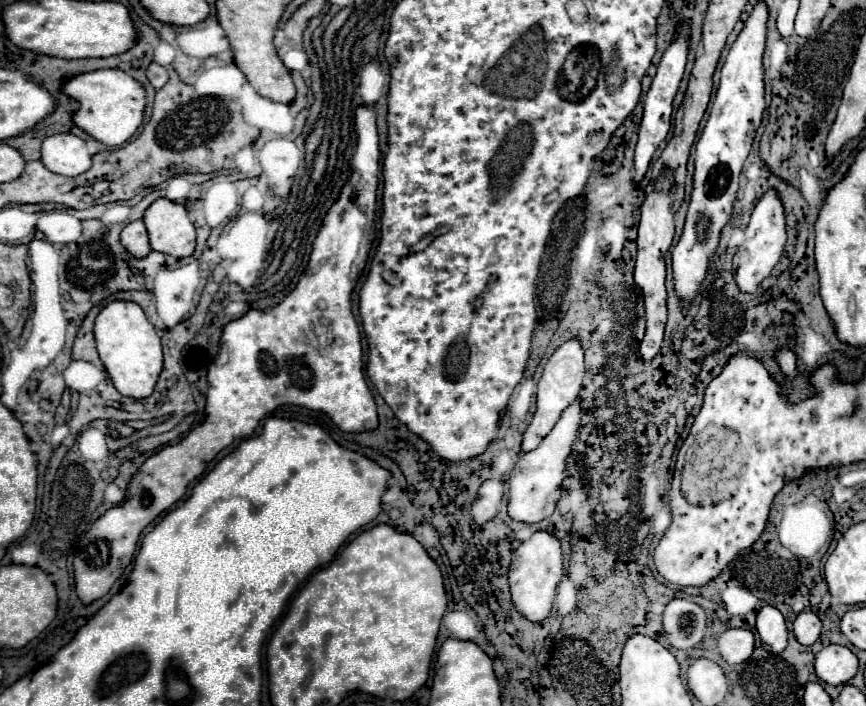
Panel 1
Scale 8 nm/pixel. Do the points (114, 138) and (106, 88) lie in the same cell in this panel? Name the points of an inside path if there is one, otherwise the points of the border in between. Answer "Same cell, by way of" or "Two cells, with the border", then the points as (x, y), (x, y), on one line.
Same cell, by way of (112, 119)

